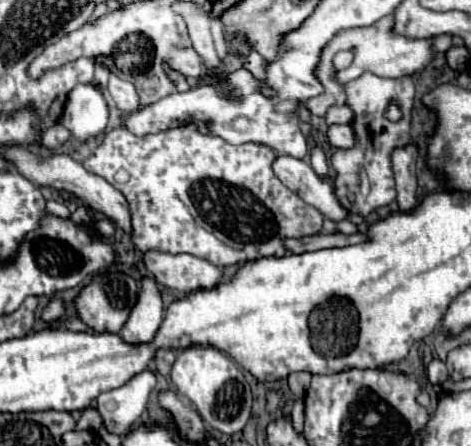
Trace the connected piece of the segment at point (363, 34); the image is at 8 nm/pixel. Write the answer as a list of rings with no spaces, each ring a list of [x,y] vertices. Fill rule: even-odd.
[[[384,16],[382,20],[378,20],[376,24],[368,26],[368,28],[352,28],[352,30],[342,30],[338,32],[324,48],[320,54],[320,62],[314,70],[316,78],[320,80],[320,84],[324,86],[324,92],[320,96],[314,96],[310,100],[304,102],[304,106],[314,114],[314,116],[324,116],[326,110],[334,104],[344,104],[344,90],[342,84],[350,82],[358,76],[362,76],[364,72],[372,72],[380,78],[402,78],[402,76],[412,76],[414,72],[422,70],[428,62],[432,60],[432,50],[430,50],[430,38],[428,40],[408,40],[404,36],[396,36],[392,34],[392,16]],[[340,50],[350,50],[354,52],[354,60],[352,64],[338,72],[336,78],[332,78],[332,58],[336,52]]]

